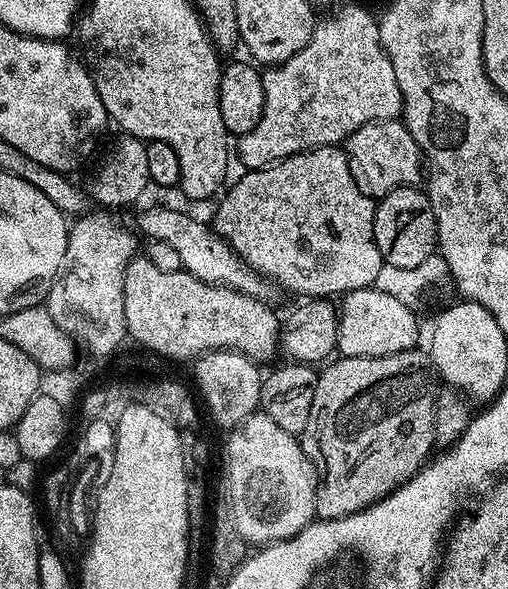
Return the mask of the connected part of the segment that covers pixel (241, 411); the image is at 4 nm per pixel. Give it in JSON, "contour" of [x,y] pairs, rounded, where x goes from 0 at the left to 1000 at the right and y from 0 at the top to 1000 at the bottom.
{"contour":[[[425,593],[421,594],[419,599],[400,599],[396,606],[388,608],[388,611],[380,615],[380,620],[382,620],[382,640],[386,645],[390,645],[392,662],[388,660],[388,666],[394,669],[394,674],[396,674],[394,666],[398,666],[398,674],[402,679],[406,679],[406,688],[409,693],[413,693],[413,701],[417,706],[421,706],[423,718],[429,722],[439,722],[441,725],[439,730],[451,732],[474,722],[476,713],[482,708],[492,708],[500,701],[510,699],[512,683],[516,679],[516,642],[520,638],[520,633],[518,633],[518,628],[514,630],[508,628],[514,625],[510,625],[510,621],[502,618],[502,615],[494,613],[490,606],[482,606],[482,603],[476,599],[463,599],[461,594],[457,593]]]}

